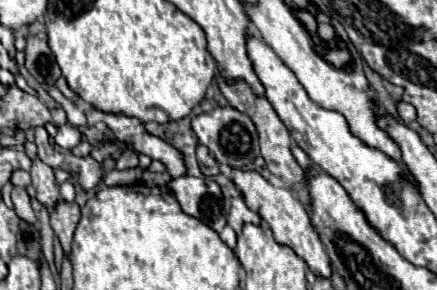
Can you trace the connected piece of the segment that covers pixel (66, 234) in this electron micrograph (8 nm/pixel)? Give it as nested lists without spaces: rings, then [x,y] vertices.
[[[60,199],[60,205],[56,205],[56,209],[50,215],[50,224],[64,247],[64,253],[70,253],[70,241],[78,221],[80,221],[80,207],[74,201],[68,203]]]

